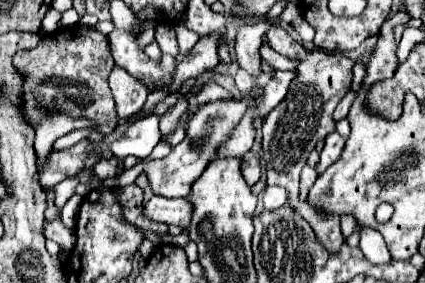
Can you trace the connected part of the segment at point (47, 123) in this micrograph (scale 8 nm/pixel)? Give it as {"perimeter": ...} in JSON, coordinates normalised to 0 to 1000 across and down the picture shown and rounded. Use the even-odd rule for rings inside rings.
{"perimeter":[[[104,403],[80,452],[85,459],[80,530],[87,548],[89,608],[94,611],[99,587],[113,572],[113,537],[122,527],[127,495],[174,459],[198,459],[198,452],[231,452],[231,445],[226,431],[202,424],[202,417],[160,417],[151,403]]]}

